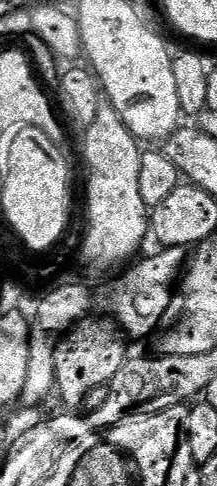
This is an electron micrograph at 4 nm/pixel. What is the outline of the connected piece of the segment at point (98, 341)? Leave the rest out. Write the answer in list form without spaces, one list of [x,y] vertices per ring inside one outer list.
[[[110,319],[107,320],[83,320],[55,348],[55,392],[63,399],[64,409],[82,409],[91,391],[97,390],[97,386],[107,386],[113,374],[117,374],[117,370],[121,370],[123,363],[129,359],[120,329]]]

